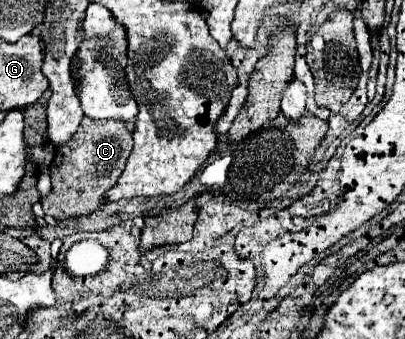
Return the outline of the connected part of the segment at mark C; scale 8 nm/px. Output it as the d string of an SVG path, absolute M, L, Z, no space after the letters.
M84 115L74 137L70 137L62 149L56 149L50 165L52 191L40 201L44 213L54 219L66 219L96 211L104 203L104 191L118 181L120 171L132 151L132 143L132 133L126 129L124 121L94 121Z

